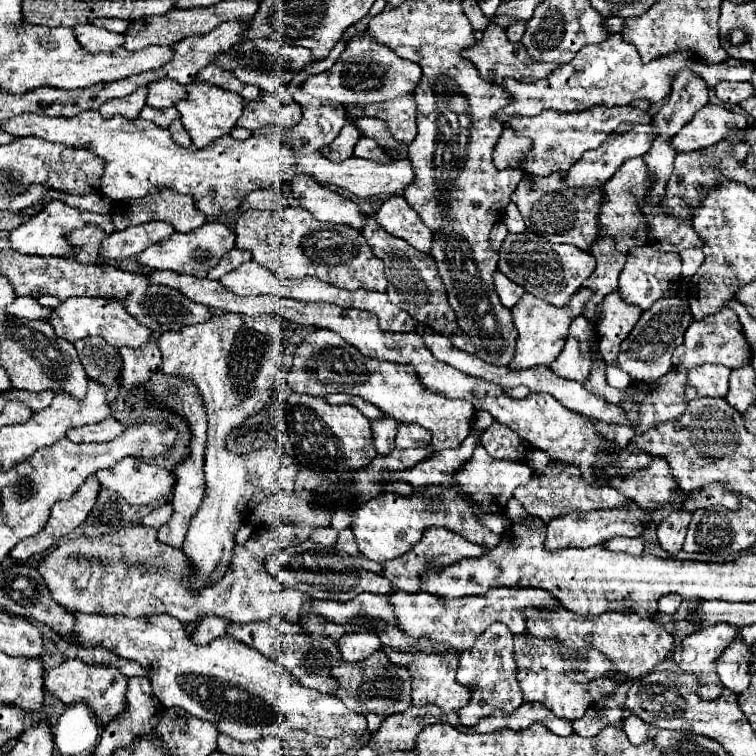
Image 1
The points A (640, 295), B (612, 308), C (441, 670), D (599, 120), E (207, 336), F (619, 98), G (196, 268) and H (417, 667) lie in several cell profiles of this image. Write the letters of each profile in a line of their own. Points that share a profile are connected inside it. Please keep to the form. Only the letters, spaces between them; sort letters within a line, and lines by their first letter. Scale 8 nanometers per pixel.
A
B
C H
D
E
F
G

